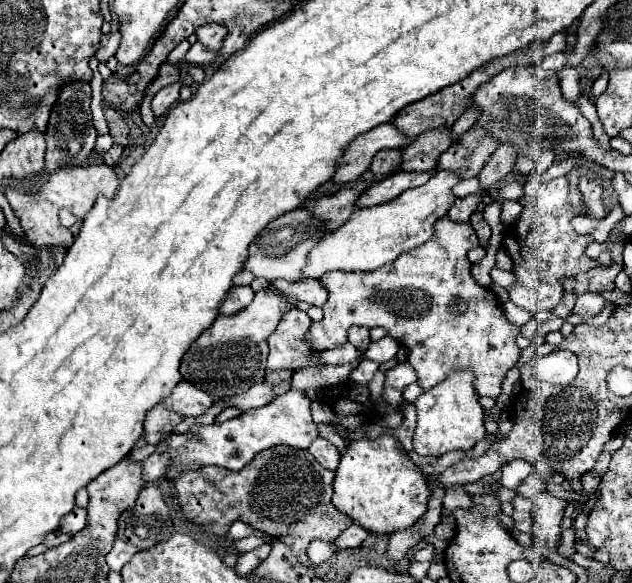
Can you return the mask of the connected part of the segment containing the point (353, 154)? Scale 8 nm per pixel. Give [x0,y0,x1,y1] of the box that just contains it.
[333,122,407,184]

